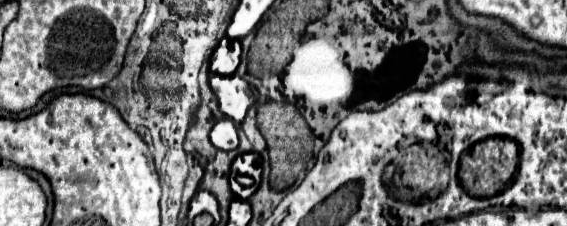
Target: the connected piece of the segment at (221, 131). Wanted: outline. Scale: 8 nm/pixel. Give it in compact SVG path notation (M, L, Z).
M222 118L210 130L210 142L218 150L236 150L238 148L238 130L230 118Z

